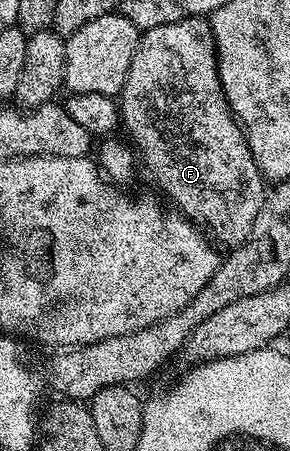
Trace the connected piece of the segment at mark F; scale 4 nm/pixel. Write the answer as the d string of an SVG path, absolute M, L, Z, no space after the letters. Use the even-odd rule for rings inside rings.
M207 17L187 18L143 31L140 44L132 53L130 72L119 92L118 105L120 120L123 129L128 129L131 145L168 193L167 201L188 221L207 231L221 247L235 248L244 243L264 203L266 179L256 167L244 129L228 107L218 76L211 21Z

